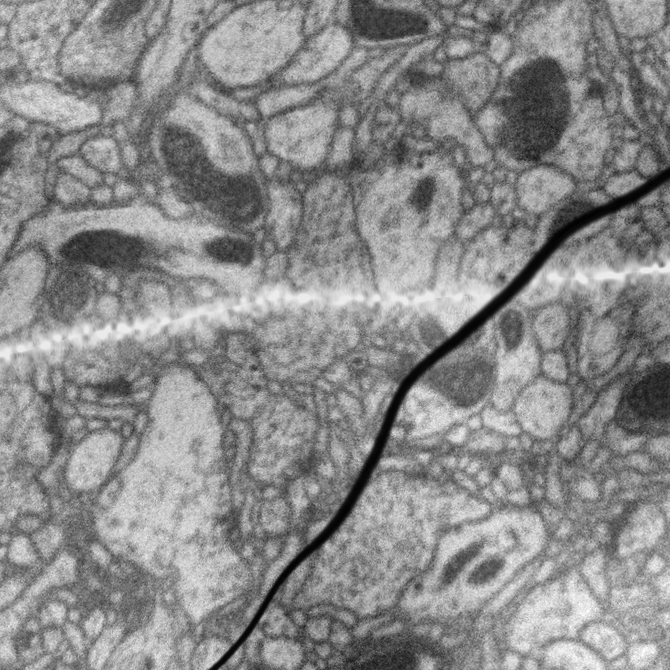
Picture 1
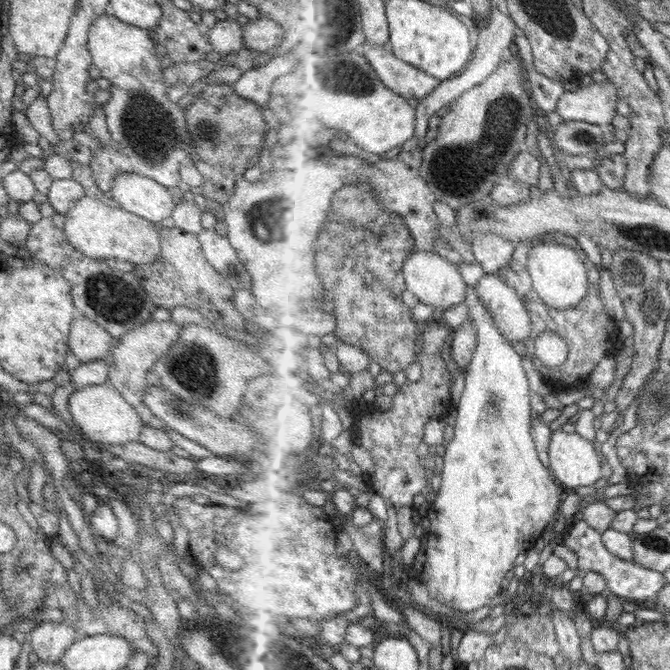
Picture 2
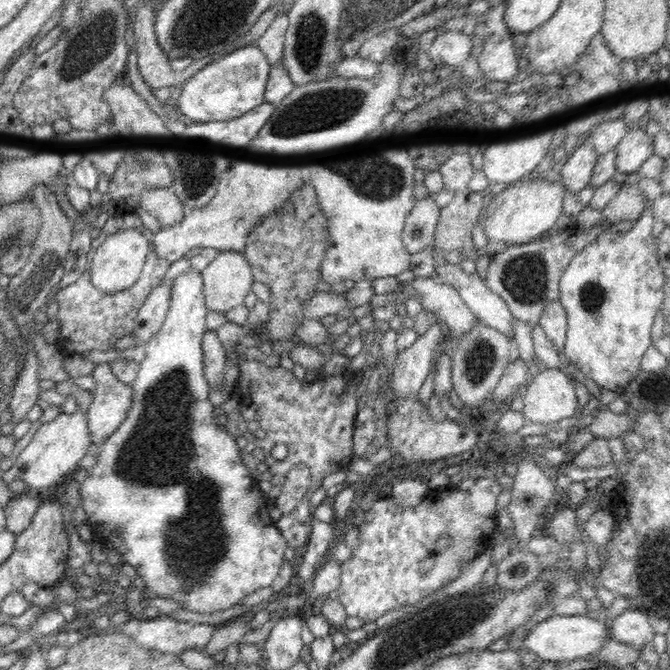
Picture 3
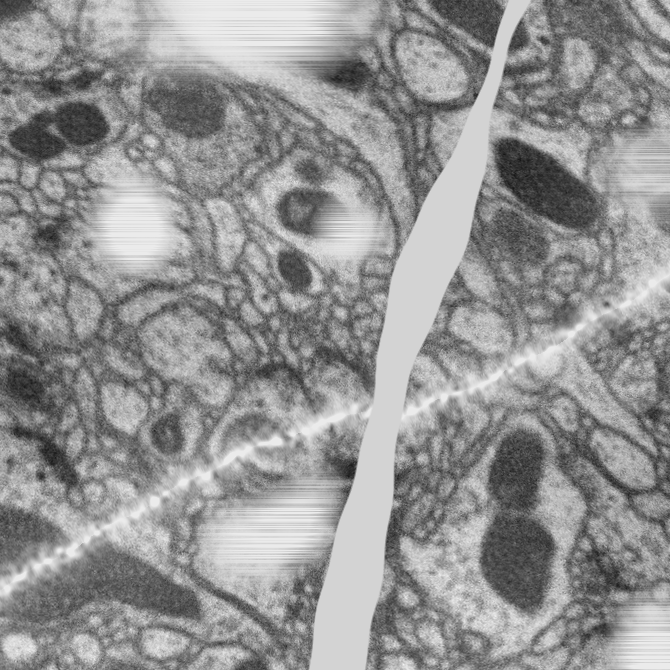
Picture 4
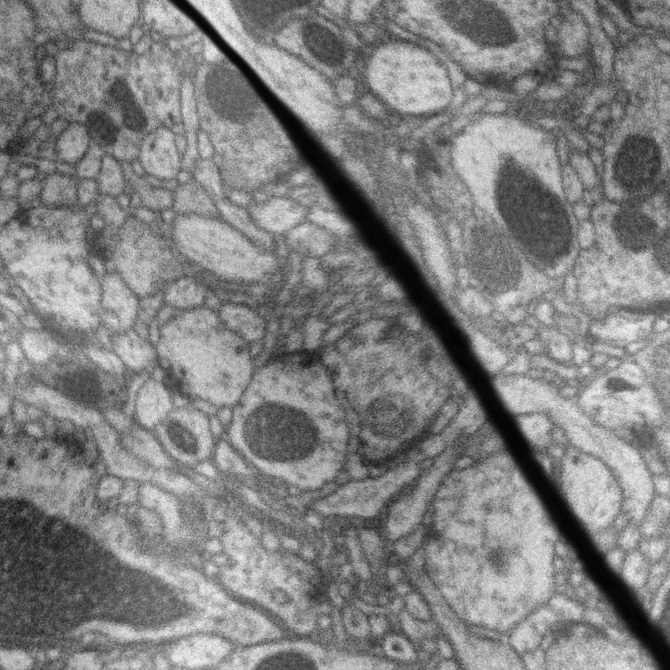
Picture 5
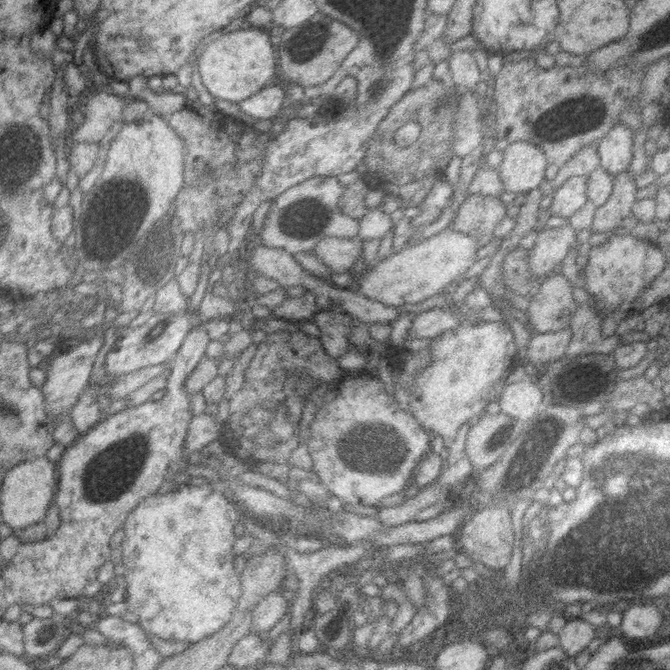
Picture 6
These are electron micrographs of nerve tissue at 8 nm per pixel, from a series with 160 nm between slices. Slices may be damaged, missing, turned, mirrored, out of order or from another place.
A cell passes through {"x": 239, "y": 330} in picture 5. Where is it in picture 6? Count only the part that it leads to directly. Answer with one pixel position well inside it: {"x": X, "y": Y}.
{"x": 430, "y": 323}

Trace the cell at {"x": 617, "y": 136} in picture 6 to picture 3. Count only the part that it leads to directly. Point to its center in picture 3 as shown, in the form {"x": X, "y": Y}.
{"x": 632, "y": 151}

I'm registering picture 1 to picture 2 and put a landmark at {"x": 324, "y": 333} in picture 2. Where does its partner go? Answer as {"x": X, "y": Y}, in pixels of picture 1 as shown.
{"x": 352, "y": 336}

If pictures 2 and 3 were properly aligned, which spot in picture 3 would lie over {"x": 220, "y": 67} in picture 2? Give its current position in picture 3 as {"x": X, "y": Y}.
{"x": 449, "y": 70}

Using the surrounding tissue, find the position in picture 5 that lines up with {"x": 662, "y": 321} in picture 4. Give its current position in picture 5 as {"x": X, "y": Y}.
{"x": 619, "y": 342}

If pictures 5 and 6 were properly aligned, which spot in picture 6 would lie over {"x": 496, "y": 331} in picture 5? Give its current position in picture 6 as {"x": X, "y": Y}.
{"x": 144, "y": 316}

